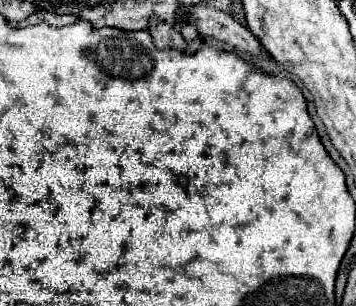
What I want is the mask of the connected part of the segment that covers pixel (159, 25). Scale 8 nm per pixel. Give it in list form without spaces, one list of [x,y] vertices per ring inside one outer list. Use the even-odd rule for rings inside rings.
[[[150,16],[150,26],[148,26],[148,32],[152,34],[154,38],[154,46],[158,50],[166,48],[166,46],[176,46],[178,50],[186,50],[188,44],[184,42],[182,34],[176,30],[174,24],[168,24],[164,20],[158,20],[156,16]]]

